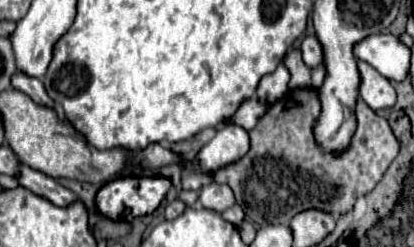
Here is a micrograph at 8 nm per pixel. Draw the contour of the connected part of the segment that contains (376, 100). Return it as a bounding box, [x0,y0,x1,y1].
[358,62,396,110]

